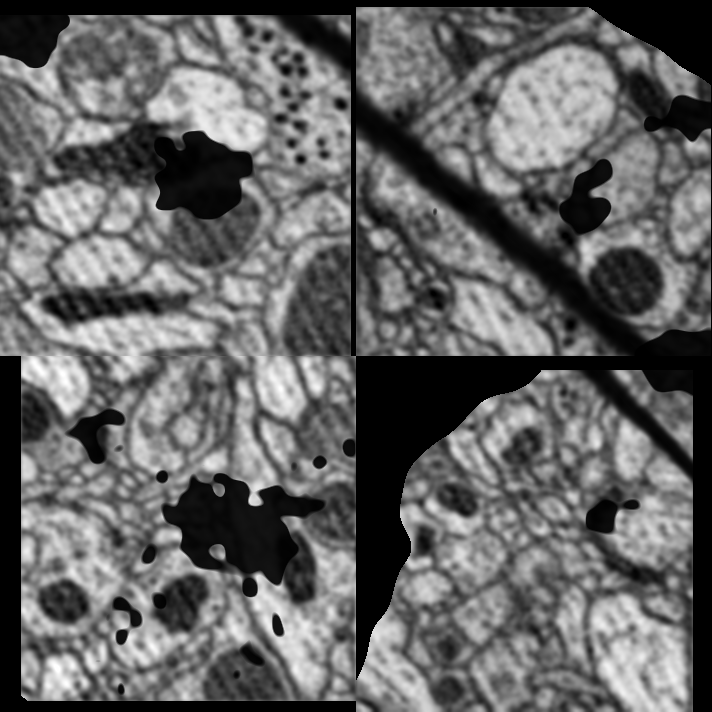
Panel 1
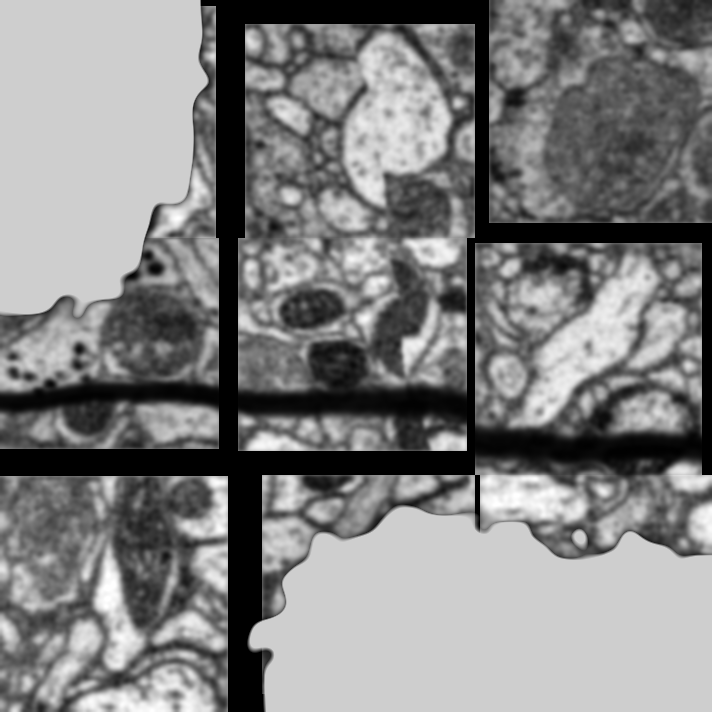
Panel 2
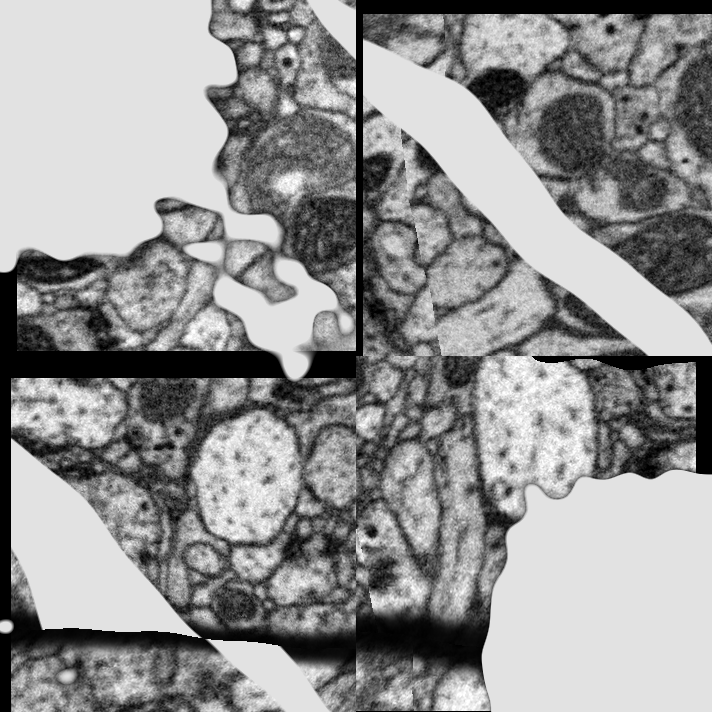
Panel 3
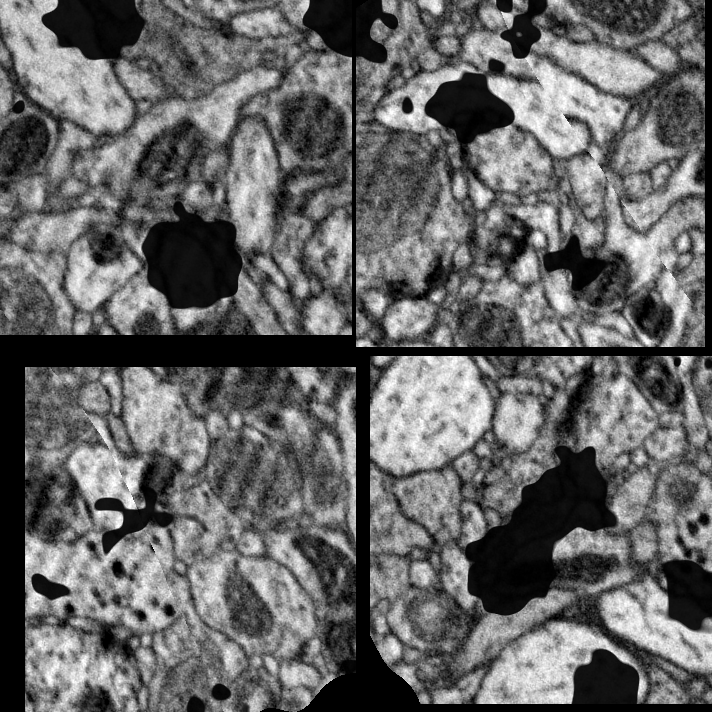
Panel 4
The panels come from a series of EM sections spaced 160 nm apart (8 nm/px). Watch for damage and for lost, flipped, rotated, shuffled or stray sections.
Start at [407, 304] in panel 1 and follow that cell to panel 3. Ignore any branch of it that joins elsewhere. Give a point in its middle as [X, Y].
[224, 25]

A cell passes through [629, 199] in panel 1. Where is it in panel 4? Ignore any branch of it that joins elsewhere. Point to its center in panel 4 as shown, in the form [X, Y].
[434, 498]

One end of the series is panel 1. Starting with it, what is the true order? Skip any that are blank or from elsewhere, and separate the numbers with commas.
1, 3, 4, 2

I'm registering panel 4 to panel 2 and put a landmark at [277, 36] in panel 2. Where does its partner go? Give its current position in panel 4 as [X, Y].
[408, 564]

